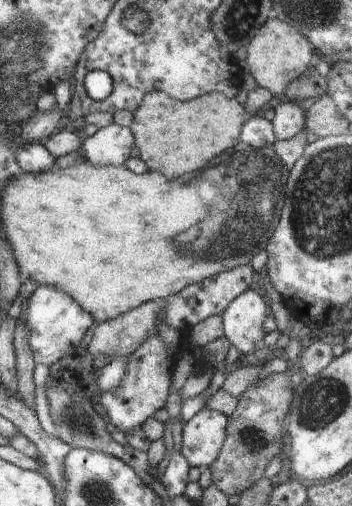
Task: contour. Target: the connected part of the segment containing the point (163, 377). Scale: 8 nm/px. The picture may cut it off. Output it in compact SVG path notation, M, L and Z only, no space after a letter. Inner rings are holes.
M160 333L150 335L142 346L130 353L127 373L120 387L114 393L102 391L99 409L121 432L130 431L142 425L153 417L156 411L165 407L172 378L168 373L170 371L170 354L167 353L166 345L161 339Z

